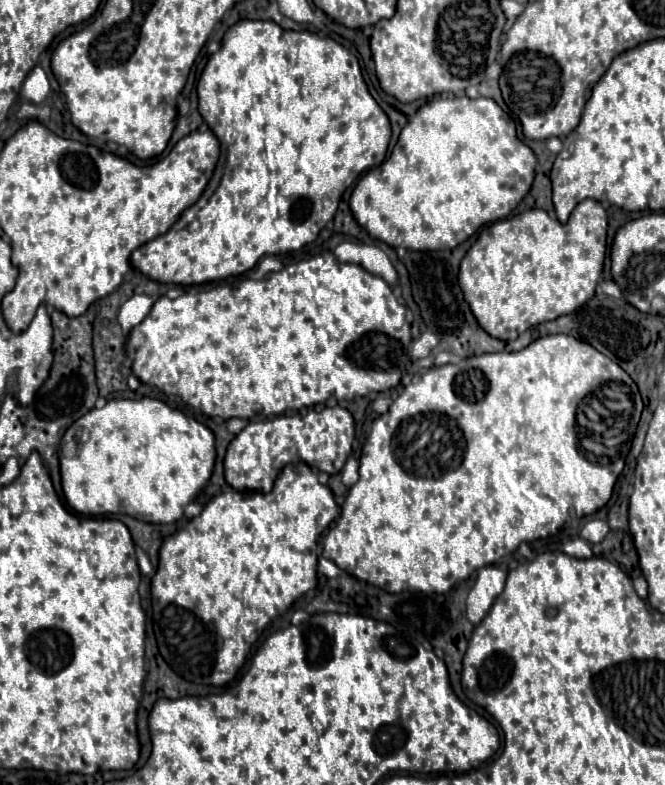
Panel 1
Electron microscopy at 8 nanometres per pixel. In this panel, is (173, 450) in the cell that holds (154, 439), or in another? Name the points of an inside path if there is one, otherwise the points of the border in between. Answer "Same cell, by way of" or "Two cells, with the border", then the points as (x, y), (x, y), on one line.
Same cell, by way of (164, 448)

